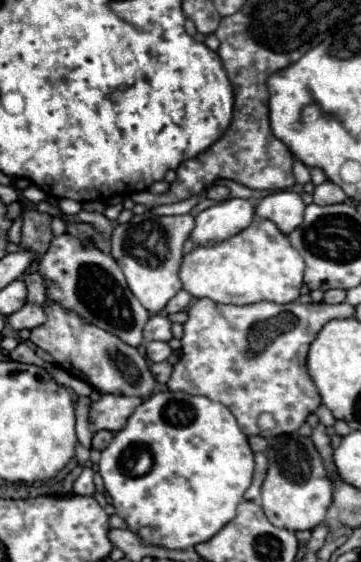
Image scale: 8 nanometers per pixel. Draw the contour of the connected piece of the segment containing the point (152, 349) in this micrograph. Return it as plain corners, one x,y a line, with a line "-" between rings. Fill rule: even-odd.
148,342
146,354
152,362
164,362
172,354
172,348
168,342

